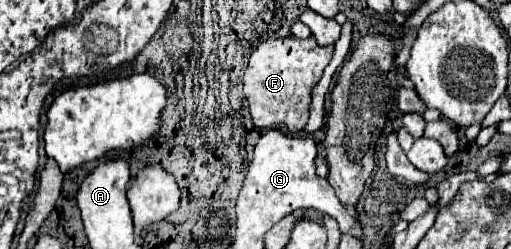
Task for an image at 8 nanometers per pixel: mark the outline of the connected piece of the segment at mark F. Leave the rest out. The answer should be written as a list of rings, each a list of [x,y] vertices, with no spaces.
[[[269,38],[261,42],[249,56],[243,74],[243,96],[249,102],[249,112],[255,128],[285,126],[289,132],[301,132],[309,118],[311,88],[319,82],[323,68],[333,56],[333,46],[319,46],[309,38]]]

